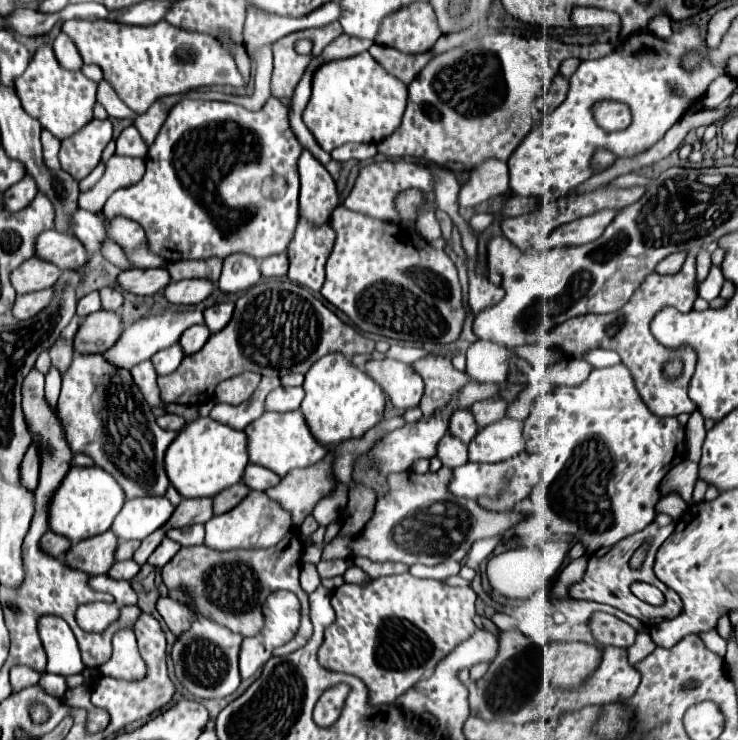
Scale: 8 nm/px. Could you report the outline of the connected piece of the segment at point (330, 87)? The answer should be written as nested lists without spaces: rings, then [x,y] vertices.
[[[368,52],[332,60],[314,72],[312,98],[304,110],[304,124],[326,152],[332,152],[346,142],[378,144],[400,126],[406,96],[406,86],[388,74]]]

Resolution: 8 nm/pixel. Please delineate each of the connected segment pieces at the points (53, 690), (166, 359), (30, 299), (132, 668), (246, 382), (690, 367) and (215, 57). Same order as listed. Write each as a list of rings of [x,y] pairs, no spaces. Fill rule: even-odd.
[[[46,672],[46,674],[42,674],[38,684],[42,686],[42,690],[46,690],[46,694],[54,694],[56,698],[64,698],[64,694],[66,694],[66,678],[62,678],[62,676]]]
[[[174,344],[174,346],[170,346],[166,350],[160,350],[158,354],[154,354],[154,358],[150,358],[150,362],[152,362],[156,374],[166,376],[166,374],[174,372],[180,366],[182,358],[184,358],[182,348],[178,344]]]
[[[46,288],[46,290],[38,290],[38,292],[30,292],[30,294],[22,294],[14,300],[12,306],[12,316],[16,320],[28,320],[34,314],[38,314],[42,308],[46,308],[52,300],[54,290]]]
[[[132,628],[120,630],[114,640],[114,654],[110,658],[110,662],[106,662],[102,666],[102,674],[104,676],[114,676],[114,678],[122,678],[122,680],[138,680],[144,678],[146,674],[146,664],[138,652],[136,646],[136,636]]]
[[[254,372],[228,378],[226,382],[220,382],[220,386],[216,388],[216,402],[226,402],[232,406],[246,402],[256,390],[258,382],[260,382],[260,376]]]
[[[690,251],[682,270],[678,274],[674,274],[674,276],[660,276],[656,272],[650,274],[644,280],[644,284],[640,286],[640,290],[634,292],[634,296],[630,298],[630,302],[624,308],[620,308],[614,314],[602,314],[602,316],[586,314],[582,318],[562,322],[562,326],[558,326],[558,330],[552,330],[544,338],[544,346],[558,350],[564,358],[580,358],[582,354],[586,354],[588,350],[594,350],[594,348],[616,350],[622,356],[622,362],[632,370],[638,392],[644,398],[646,406],[650,406],[650,410],[656,416],[678,416],[682,412],[690,414],[696,410],[696,406],[688,398],[688,384],[690,384],[690,378],[694,374],[697,355],[690,346],[683,346],[675,350],[662,346],[650,332],[650,320],[664,306],[674,306],[680,312],[690,312],[694,304],[694,310],[706,310],[708,302],[704,298],[697,298],[695,280],[696,254],[692,254]],[[672,358],[684,360],[684,372],[680,378],[668,382],[662,374],[662,366]]]
[[[66,20],[60,32],[64,32],[74,42],[84,64],[96,64],[102,68],[106,82],[114,88],[118,98],[138,114],[146,112],[152,106],[152,102],[160,96],[182,94],[200,86],[218,84],[240,88],[240,72],[234,68],[234,58],[228,54],[228,50],[220,46],[218,40],[214,40],[214,36],[194,34],[192,30],[178,30],[176,26],[170,26],[166,20],[152,26],[130,26],[114,20]]]

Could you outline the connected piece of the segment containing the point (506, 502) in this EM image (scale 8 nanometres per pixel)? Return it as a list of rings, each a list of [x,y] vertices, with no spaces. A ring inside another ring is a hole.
[[[522,452],[520,456],[508,458],[506,462],[496,462],[496,464],[476,464],[476,462],[466,462],[464,466],[458,466],[454,470],[454,480],[450,482],[450,492],[454,496],[466,496],[478,500],[480,506],[494,510],[494,512],[504,512],[512,510],[516,502],[524,500],[534,484],[540,480],[540,468],[536,468],[536,456]]]

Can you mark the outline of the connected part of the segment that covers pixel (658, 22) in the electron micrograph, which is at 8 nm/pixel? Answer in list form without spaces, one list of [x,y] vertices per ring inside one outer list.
[[[656,16],[648,24],[648,30],[660,39],[666,39],[672,35],[671,19],[668,16]]]

